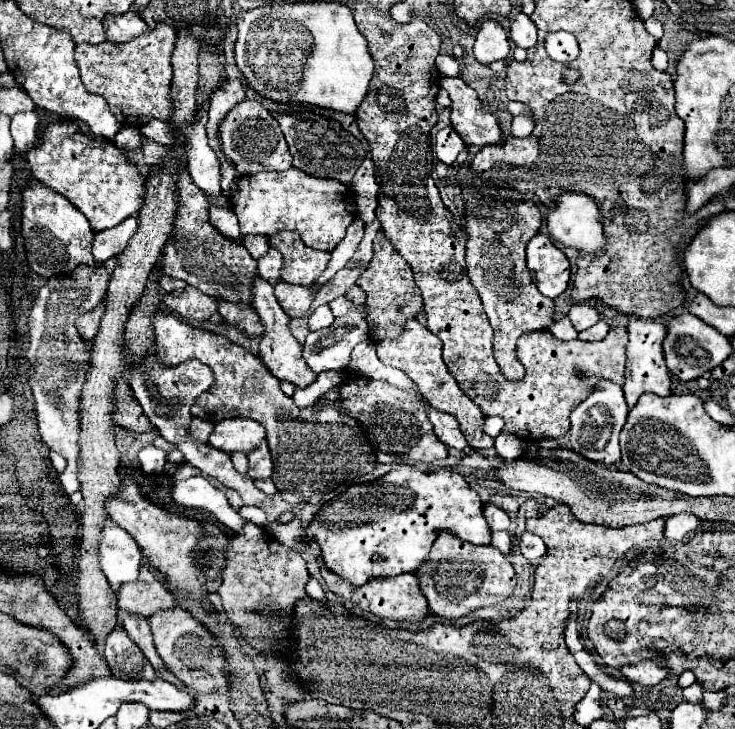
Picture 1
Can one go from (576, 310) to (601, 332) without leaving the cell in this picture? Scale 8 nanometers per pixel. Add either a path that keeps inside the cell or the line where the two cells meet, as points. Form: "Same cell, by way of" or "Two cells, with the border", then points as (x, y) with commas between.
Two cells, with the border (578, 333), (582, 332), (583, 330), (587, 330), (587, 328), (590, 328), (591, 326), (594, 326), (602, 317)

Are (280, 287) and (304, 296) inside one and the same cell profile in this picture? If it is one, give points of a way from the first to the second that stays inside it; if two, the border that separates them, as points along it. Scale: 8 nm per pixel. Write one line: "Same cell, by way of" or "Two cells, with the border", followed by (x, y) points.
Same cell, by way of (292, 294)

